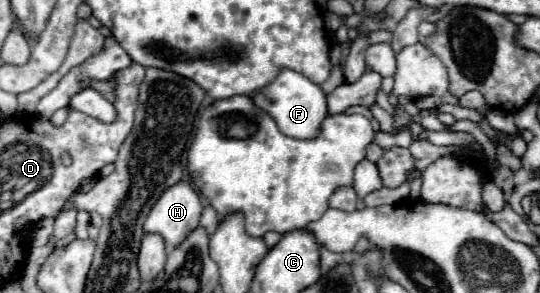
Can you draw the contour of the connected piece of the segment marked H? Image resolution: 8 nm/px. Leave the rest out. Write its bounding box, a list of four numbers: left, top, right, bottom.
[143,181,203,247]

